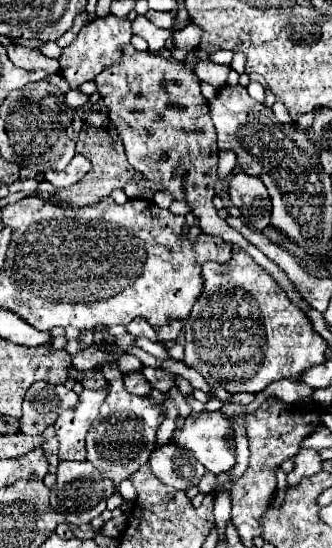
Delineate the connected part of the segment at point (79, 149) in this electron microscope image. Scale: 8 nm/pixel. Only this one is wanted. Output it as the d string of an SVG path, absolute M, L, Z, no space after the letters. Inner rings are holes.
M90 110L84 114L80 138L76 144L76 154L82 154L84 158L88 158L92 164L92 170L82 180L78 180L74 186L52 192L50 200L54 204L64 204L64 206L72 206L72 208L94 206L102 198L110 196L112 190L124 188L128 182L136 180L138 172L128 164L126 150L122 146L122 138L118 138L118 130L100 130L100 110Z

